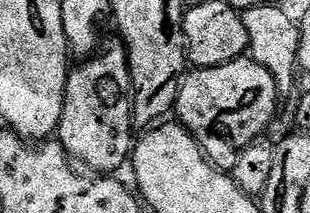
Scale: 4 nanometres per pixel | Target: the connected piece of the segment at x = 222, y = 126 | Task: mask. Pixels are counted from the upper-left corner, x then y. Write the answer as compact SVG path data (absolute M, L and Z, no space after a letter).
M243 58L224 66L187 71L178 88L176 116L182 127L196 138L198 147L214 167L233 170L240 153L273 122L278 100L277 82L269 70L251 58Z

